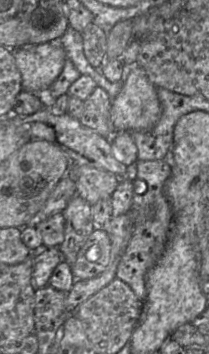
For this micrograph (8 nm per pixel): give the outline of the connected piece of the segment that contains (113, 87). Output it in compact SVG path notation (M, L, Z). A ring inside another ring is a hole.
M69 26L60 38L60 41L66 58L72 61L77 71L82 75L91 77L97 87L106 91L111 101L120 91L122 82L131 70L129 65L123 65L123 71L121 68L121 79L119 81L110 82L101 74L99 68L92 67L85 58L80 32Z

